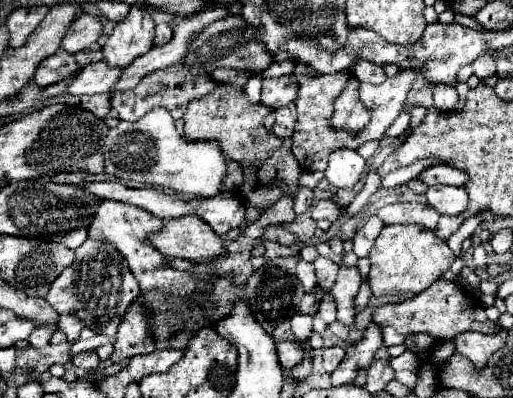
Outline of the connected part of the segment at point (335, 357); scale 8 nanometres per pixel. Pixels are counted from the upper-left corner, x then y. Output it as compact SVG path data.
M330 347L330 349L326 349L324 351L324 369L328 373L332 373L340 365L342 357L344 357L344 349L342 347Z

